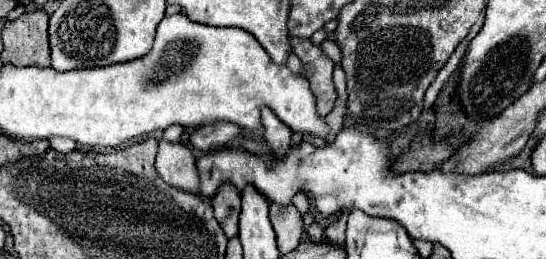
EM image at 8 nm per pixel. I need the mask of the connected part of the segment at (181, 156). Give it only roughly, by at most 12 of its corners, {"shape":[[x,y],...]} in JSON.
{"shape":[[158,142],[156,172],[200,196],[196,158],[184,144]]}

